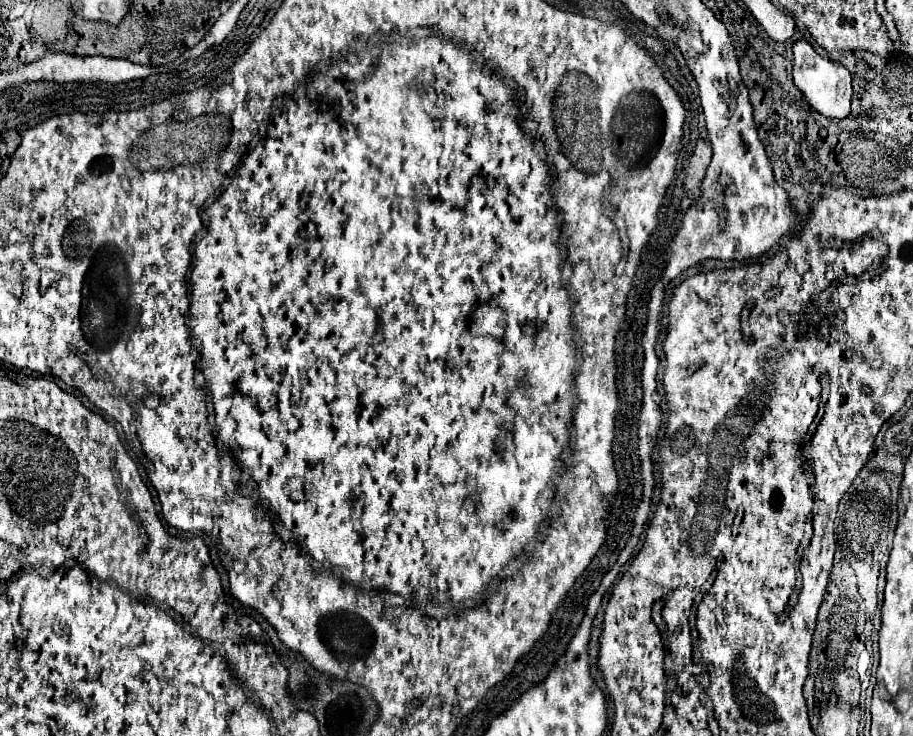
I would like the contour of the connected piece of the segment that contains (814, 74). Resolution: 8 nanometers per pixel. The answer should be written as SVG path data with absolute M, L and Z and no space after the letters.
M798 39L794 43L794 83L802 91L804 99L820 115L828 119L846 119L850 115L850 99L852 99L850 71L844 65L818 55L814 47L804 39Z

